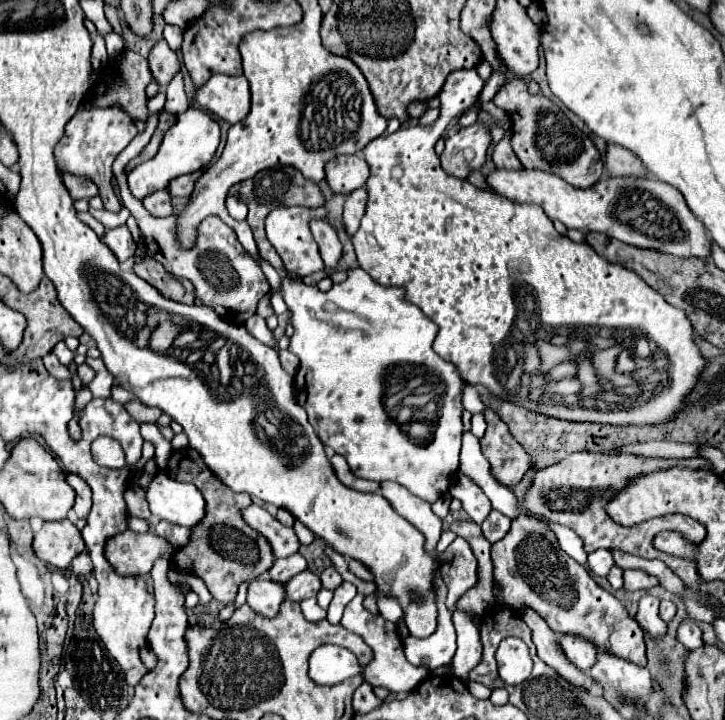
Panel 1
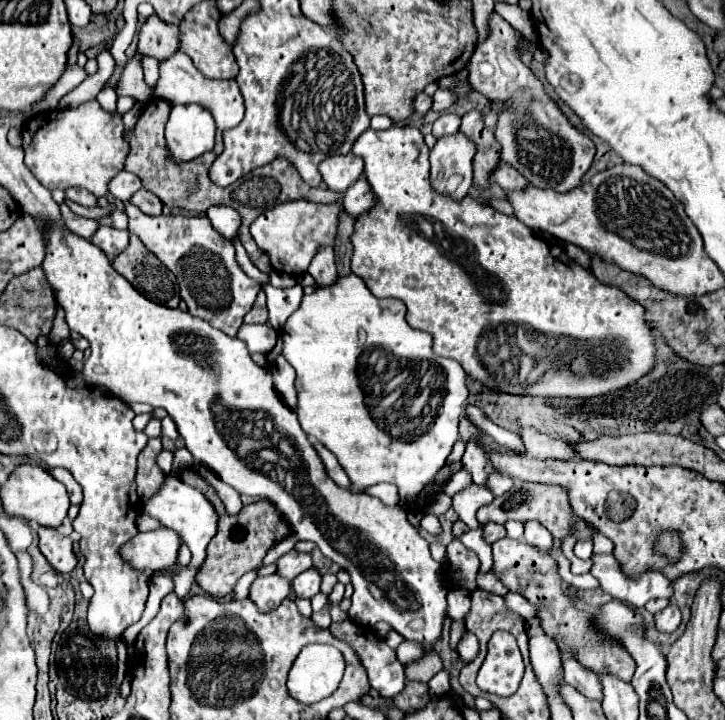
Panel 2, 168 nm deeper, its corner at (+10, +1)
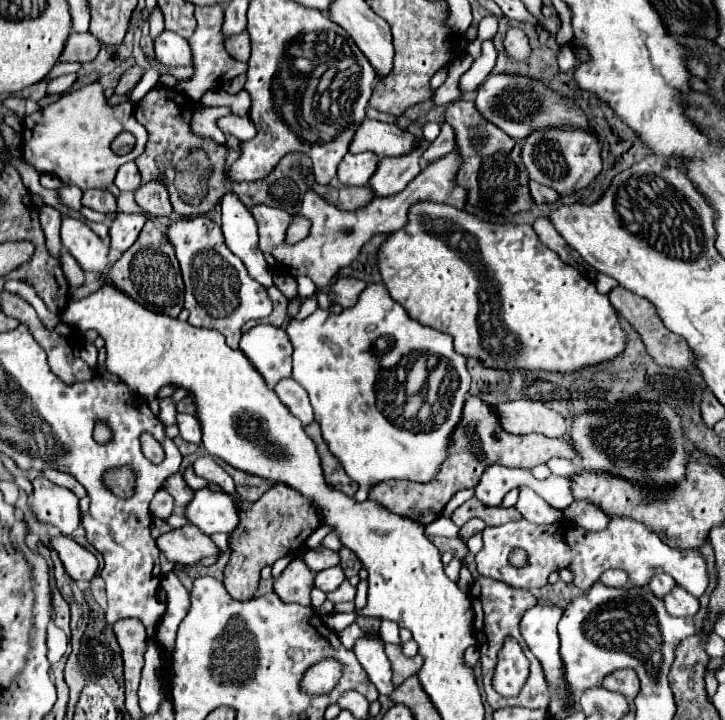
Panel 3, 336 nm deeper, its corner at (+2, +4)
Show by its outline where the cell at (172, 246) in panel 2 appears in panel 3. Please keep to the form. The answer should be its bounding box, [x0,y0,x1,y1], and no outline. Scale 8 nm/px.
[166,215,272,349]

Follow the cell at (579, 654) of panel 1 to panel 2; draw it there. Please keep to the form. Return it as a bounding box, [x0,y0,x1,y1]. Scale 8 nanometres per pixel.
[562,658,602,700]

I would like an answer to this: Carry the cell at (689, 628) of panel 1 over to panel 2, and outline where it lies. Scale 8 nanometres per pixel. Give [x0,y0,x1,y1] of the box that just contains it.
[654,604,680,632]

